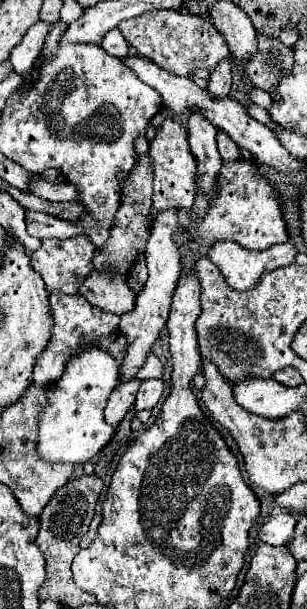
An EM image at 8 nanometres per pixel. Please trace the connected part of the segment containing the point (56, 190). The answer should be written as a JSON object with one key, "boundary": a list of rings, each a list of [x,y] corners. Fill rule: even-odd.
{"boundary":[[[33,181],[33,195],[43,197],[47,201],[79,201],[77,187],[73,183],[47,183],[47,181]]]}

